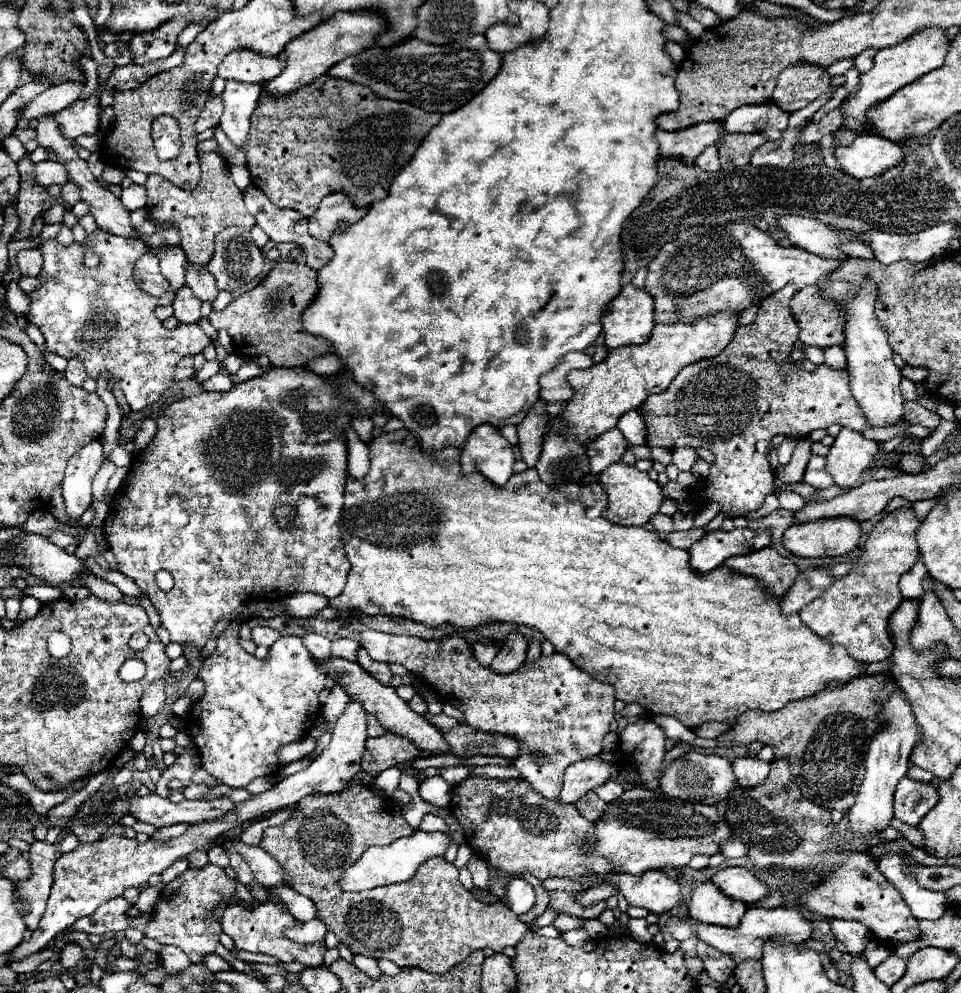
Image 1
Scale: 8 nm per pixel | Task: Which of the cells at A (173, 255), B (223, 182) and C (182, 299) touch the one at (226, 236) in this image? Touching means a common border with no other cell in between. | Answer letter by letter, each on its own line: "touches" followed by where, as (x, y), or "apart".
A: apart
B: touches (217, 233)
C: apart

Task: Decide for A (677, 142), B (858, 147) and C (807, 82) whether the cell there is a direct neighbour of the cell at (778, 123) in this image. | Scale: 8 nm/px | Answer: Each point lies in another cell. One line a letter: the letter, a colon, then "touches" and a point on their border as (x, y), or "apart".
A: touches (720, 129)
B: apart
C: touches (779, 107)

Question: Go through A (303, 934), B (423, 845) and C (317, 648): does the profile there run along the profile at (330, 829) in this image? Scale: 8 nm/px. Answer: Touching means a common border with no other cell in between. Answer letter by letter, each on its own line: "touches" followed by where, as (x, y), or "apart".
A: touches (323, 922)
B: touches (416, 870)
C: apart

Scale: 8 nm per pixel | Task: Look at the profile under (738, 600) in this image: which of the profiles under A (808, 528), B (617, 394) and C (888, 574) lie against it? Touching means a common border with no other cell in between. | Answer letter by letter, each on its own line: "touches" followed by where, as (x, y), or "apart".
A: apart
B: touches (553, 485)
C: touches (828, 640)

